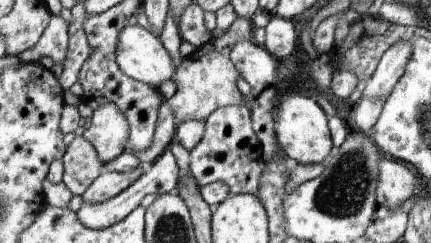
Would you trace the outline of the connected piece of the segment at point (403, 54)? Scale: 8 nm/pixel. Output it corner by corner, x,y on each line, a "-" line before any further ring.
409,40
393,44
381,57
372,78
362,91
364,98
388,98
397,81
403,76
409,58
413,54
413,46

